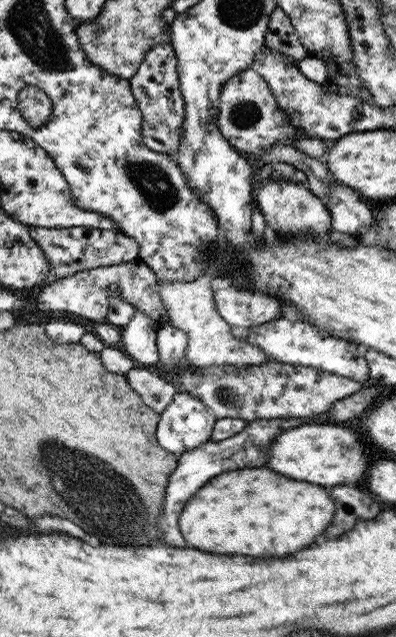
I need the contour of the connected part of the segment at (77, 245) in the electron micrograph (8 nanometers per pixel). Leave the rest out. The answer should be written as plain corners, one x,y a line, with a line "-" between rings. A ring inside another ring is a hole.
29,226
34,240
45,251
49,259
50,270
48,276
42,282
30,290
24,290
24,294
35,297
42,289
58,283
75,272
96,269
99,266
114,266
134,261
140,256
140,246
137,240
126,235
118,234
114,230
100,230
98,227
71,226
70,228
46,228

